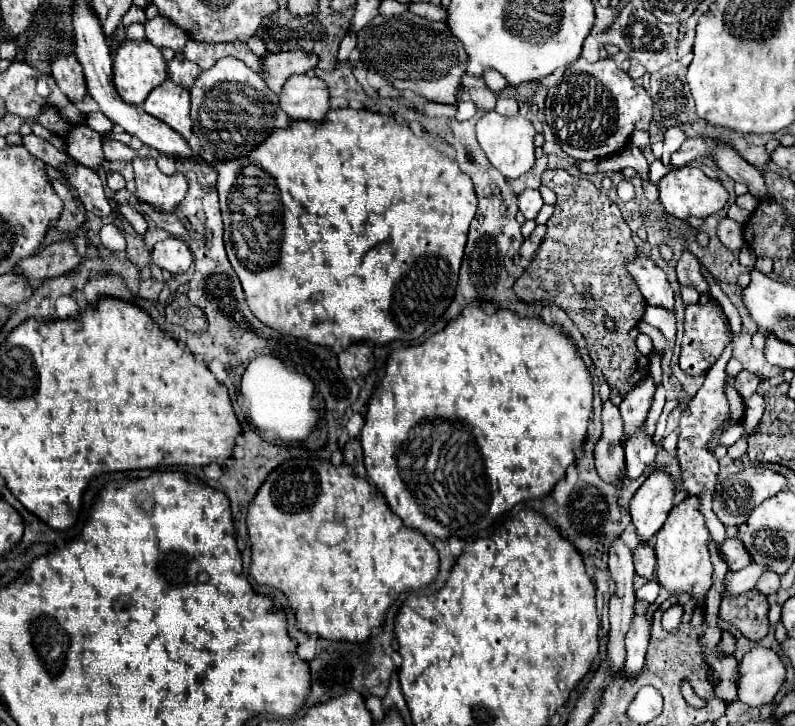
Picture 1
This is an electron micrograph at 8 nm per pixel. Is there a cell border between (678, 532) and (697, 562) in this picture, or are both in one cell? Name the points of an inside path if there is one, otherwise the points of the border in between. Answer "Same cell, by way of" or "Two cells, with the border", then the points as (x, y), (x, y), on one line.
Same cell, by way of (677, 552)

